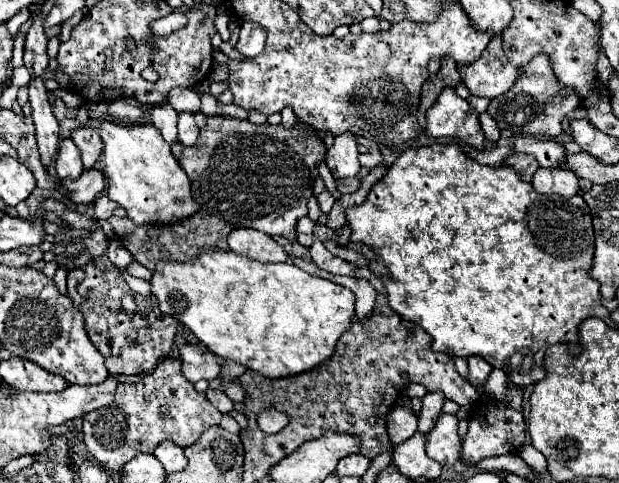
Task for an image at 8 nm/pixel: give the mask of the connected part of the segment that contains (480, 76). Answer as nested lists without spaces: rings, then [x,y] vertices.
[[[499,35],[491,39],[477,61],[459,65],[459,73],[471,95],[489,99],[509,91],[509,87],[517,79],[517,67],[507,63],[507,57],[503,55],[503,41],[499,39]]]

